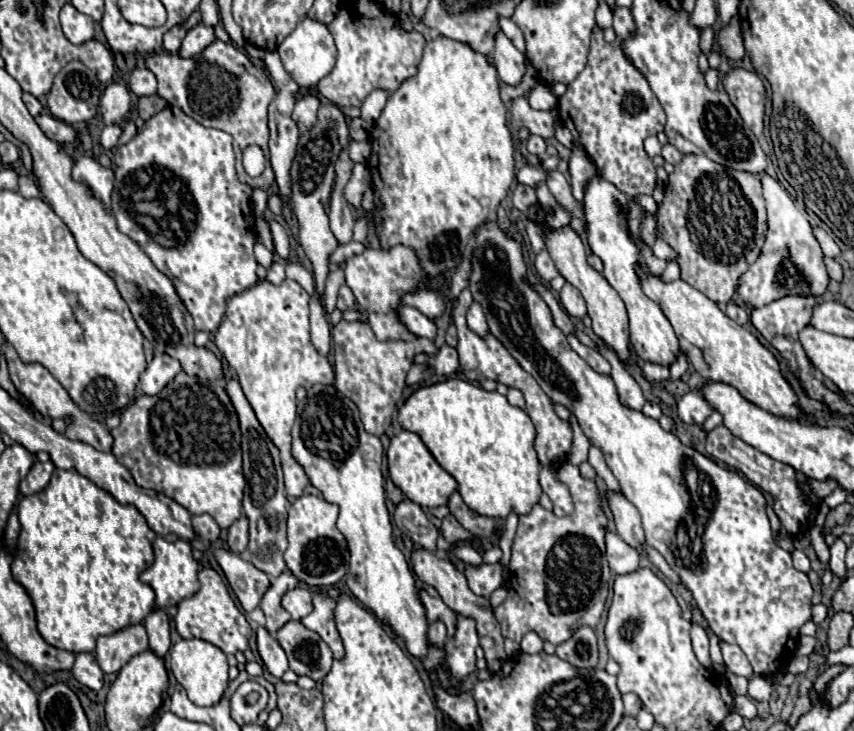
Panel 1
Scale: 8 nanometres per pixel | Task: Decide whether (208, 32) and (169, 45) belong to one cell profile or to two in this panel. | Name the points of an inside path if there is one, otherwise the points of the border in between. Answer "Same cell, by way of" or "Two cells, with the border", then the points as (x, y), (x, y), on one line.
Two cells, with the border (179, 53), (180, 47), (182, 46), (182, 41), (184, 40), (184, 37), (186, 36), (188, 29)

